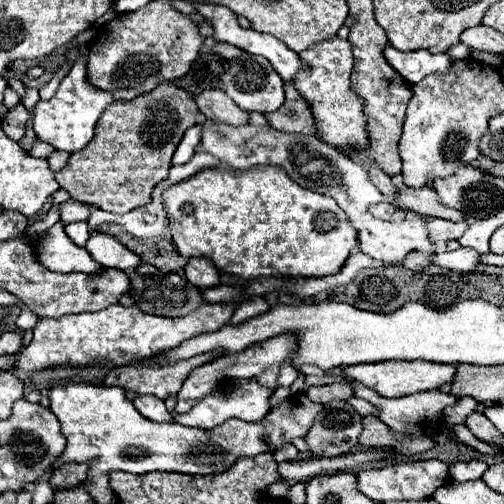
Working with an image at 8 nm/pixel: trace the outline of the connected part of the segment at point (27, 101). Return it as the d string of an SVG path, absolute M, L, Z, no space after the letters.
M26 86L26 94L24 94L24 98L22 98L22 104L26 107L28 111L30 111L30 118L33 118L33 107L36 102L40 100L40 96L38 96L38 90L36 88L30 88L30 86Z

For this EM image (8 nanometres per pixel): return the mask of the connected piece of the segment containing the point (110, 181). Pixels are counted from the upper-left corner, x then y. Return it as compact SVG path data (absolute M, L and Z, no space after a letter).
M162 82L152 92L136 96L134 100L116 100L100 116L92 144L88 144L88 148L68 158L66 168L56 172L56 182L60 184L62 190L70 194L72 200L88 206L96 206L100 210L124 214L132 208L144 206L148 204L152 190L162 180L168 178L168 170L172 166L170 164L172 154L180 144L184 132L196 124L196 116L198 116L198 108L194 104L194 98L186 90L174 86L172 82Z

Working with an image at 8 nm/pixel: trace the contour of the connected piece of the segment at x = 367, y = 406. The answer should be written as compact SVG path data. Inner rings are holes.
M352 396L352 398L348 398L348 404L360 414L360 416L368 416L368 414L376 414L376 408L370 404L370 402L366 402L366 400L362 400L362 398L356 398L356 396Z

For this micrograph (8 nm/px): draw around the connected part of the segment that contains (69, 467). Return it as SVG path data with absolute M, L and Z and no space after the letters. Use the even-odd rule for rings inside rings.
M66 464L64 468L52 474L50 486L54 490L70 490L82 484L82 480L86 480L86 472L88 472L88 464Z

